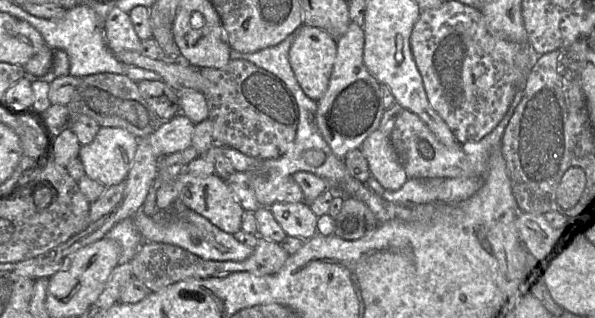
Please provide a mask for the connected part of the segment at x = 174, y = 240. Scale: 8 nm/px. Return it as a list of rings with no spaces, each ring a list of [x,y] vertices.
[[[188,208],[175,215],[168,223],[157,223],[141,209],[133,215],[132,219],[141,237],[141,244],[144,242],[171,244],[204,260],[213,261],[241,262],[249,258],[253,253],[254,248],[238,242],[232,234],[219,229],[206,218]]]

